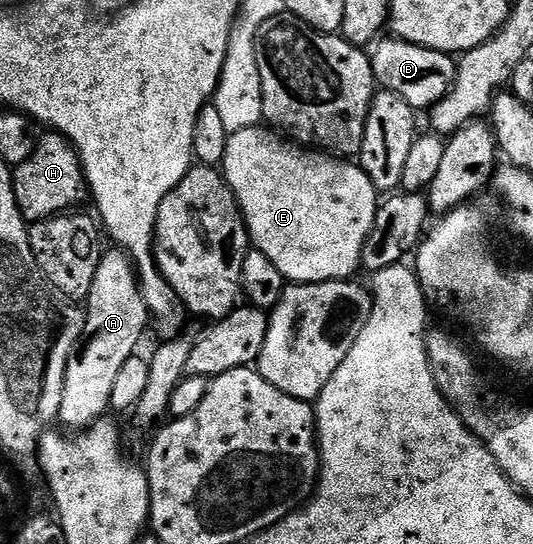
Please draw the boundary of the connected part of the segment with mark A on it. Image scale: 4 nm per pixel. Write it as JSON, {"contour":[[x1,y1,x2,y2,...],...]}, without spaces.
{"contour":[[109,247,101,254,101,262,99,263,99,271,95,271,95,283,91,283,91,291,87,298,87,308,85,309,85,332,83,340,78,344,73,357,69,361,67,367,67,379,63,379,63,403,59,407,59,415,57,421,60,424,65,424,64,428,69,431,84,431,93,425,96,421,102,420,106,416,105,412,110,412,111,406,109,400,111,399,111,391,115,387,115,378,119,375,119,371,123,368,123,363,127,363,127,359,131,359,138,352,137,344,141,341,141,336,145,333,145,328,151,325,151,318,149,316,149,308,147,303,143,303,143,295,137,291,137,271,131,267,128,253,122,253,116,247]]}

